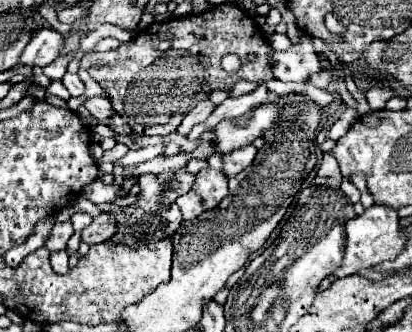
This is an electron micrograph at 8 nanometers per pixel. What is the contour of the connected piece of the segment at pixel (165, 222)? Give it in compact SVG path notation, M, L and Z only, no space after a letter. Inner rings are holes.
M185 167L183 171L167 171L161 175L141 175L139 177L139 201L131 207L113 207L113 205L99 205L103 211L109 211L115 219L117 219L117 233L111 237L113 243L125 243L129 247L137 247L141 243L157 243L169 235L173 235L173 231L179 227L181 219L181 211L175 205L175 199L183 193L187 193L195 183L195 175L189 173Z

